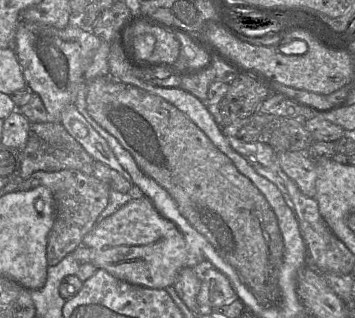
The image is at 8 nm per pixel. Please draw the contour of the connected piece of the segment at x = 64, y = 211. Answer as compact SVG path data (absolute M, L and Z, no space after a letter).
M61 170L37 171L22 181L18 191L29 191L39 186L47 187L54 198L54 222L48 235L46 250L48 266L54 266L81 246L84 236L90 232L106 208L110 189L93 175L86 175L78 170Z

